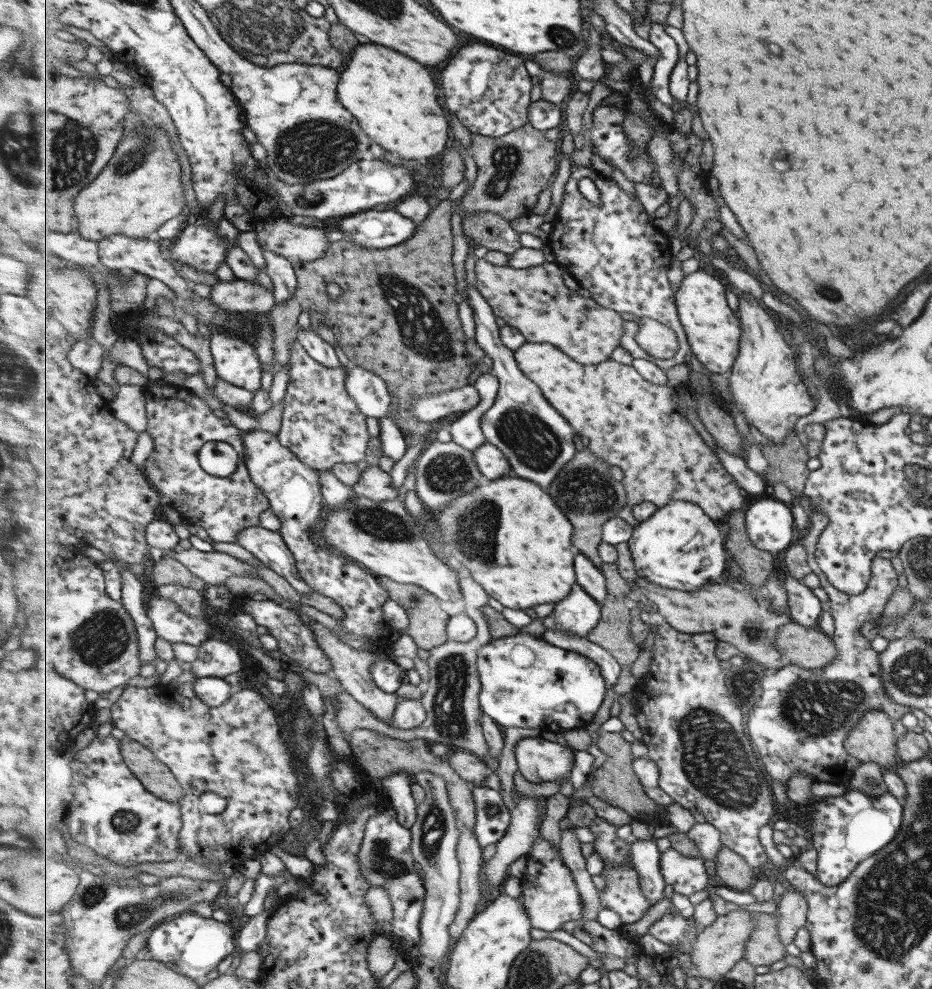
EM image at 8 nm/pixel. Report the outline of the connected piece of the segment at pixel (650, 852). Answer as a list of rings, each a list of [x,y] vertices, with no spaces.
[[[633,839],[631,855],[635,869],[639,871],[639,879],[643,893],[651,903],[656,904],[665,892],[665,877],[661,873],[661,856],[655,840]]]

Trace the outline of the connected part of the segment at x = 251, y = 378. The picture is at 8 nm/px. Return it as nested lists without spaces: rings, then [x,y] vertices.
[[[213,329],[211,352],[218,377],[255,392],[261,388],[261,360],[253,343],[245,341],[242,335]]]

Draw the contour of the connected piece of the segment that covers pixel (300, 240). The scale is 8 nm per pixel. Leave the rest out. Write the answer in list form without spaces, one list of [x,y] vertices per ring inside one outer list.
[[[285,218],[259,224],[256,236],[262,250],[281,254],[293,263],[323,258],[331,246],[329,236],[322,226],[295,225]]]

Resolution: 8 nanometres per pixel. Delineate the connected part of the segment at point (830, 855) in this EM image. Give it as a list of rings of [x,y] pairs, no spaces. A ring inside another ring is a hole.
[[[846,790],[840,796],[827,796],[825,798],[814,798],[811,805],[806,806],[801,815],[793,818],[793,822],[804,825],[808,836],[808,847],[814,848],[817,854],[815,875],[819,882],[827,886],[837,886],[841,881],[846,880],[851,872],[854,872],[855,865],[859,861],[869,858],[875,851],[882,849],[889,844],[899,827],[902,819],[902,804],[889,792],[883,792],[879,796],[867,796],[859,790]]]

